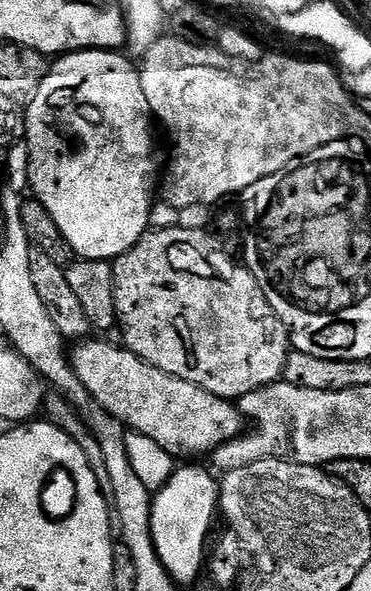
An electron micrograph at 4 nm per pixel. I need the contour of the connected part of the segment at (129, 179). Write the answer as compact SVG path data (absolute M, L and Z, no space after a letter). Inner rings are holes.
M88 49L77 53L68 53L57 58L58 61L49 66L44 83L36 91L36 95L24 109L26 119L25 144L30 144L30 161L34 164L34 174L30 181L34 184L33 196L44 207L48 207L48 215L56 219L56 227L64 235L66 242L70 244L71 250L79 258L87 261L109 261L113 262L137 243L151 228L150 215L152 198L150 192L154 189L154 176L158 173L158 165L154 162L154 137L150 134L150 121L152 125L152 114L148 107L148 99L144 99L144 87L142 86L142 74L123 54L118 51L103 51L100 49Z

